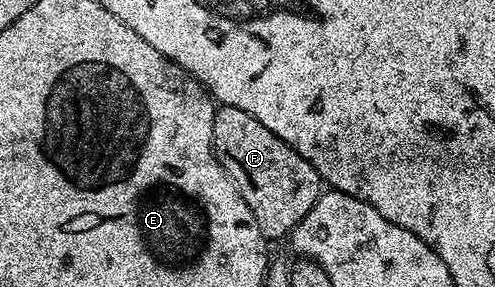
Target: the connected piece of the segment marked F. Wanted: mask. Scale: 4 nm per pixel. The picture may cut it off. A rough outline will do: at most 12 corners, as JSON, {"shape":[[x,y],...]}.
{"shape":[[221,105],[214,152],[267,241],[289,237],[322,175],[264,122]]}

